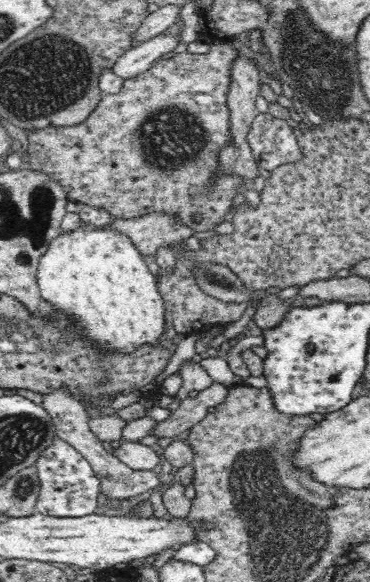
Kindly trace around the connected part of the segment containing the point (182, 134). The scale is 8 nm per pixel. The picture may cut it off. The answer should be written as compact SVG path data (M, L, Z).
M212 43L209 51L204 54L191 54L182 52L172 55L169 59L160 59L148 69L148 71L137 75L132 79L126 79L121 83L121 88L113 94L102 95L96 107L90 112L90 115L76 125L69 126L48 126L42 129L25 130L27 139L27 153L30 160L29 168L37 171L48 173L55 181L58 181L65 190L70 201L78 201L85 205L100 206L112 212L117 219L128 220L139 217L152 212L174 212L179 217L180 222L190 227L196 232L205 232L212 230L217 224L224 222L232 203L237 202L240 196L237 192L237 186L242 184L242 178L226 177L216 179L217 187L214 189L210 186L211 175L213 171L218 169L218 152L220 146L223 146L229 140L229 109L227 106L227 92L229 91L232 65L238 59L240 51L232 44L222 45L220 43Z

